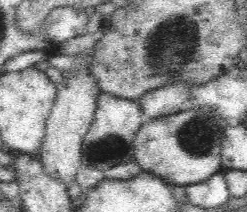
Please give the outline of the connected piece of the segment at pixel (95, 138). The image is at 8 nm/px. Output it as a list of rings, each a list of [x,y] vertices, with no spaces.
[[[101,92],[98,95],[95,115],[88,133],[84,135],[82,145],[82,166],[96,167],[102,172],[107,171],[110,167],[118,163],[126,163],[134,158],[134,148],[132,143],[135,133],[140,129],[142,123],[142,112],[138,102],[114,97],[107,93]]]

